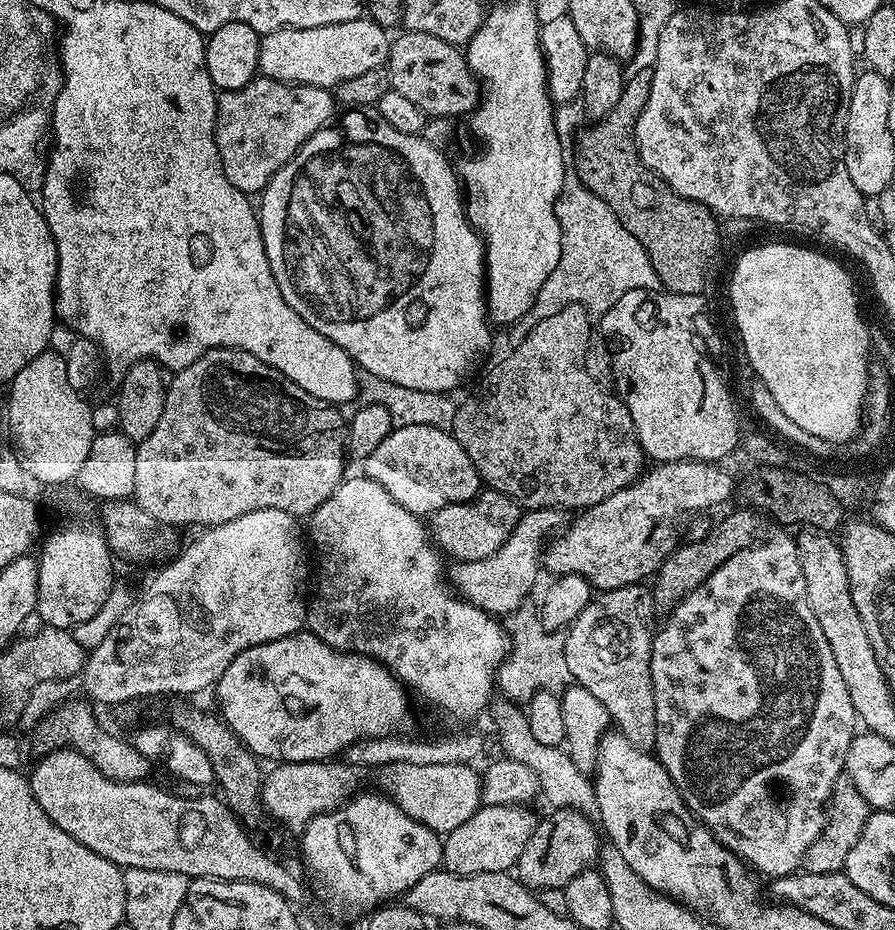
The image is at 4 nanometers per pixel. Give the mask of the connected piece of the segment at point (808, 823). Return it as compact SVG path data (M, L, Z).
M780 530L777 536L769 535L763 542L757 542L751 548L734 554L734 558L722 562L722 566L718 566L718 570L714 570L710 578L703 580L694 591L688 593L671 609L669 616L672 617L653 635L650 658L656 719L656 759L670 774L674 786L680 791L680 797L684 799L684 805L700 823L711 830L716 841L729 848L749 869L755 870L761 877L768 876L767 878L797 871L808 847L824 833L826 805L836 781L841 779L844 772L844 759L858 728L858 717L850 702L846 682L842 682L838 662L834 662L834 654L830 654L830 642L826 642L826 634L822 634L822 626L818 626L818 621L814 619L814 610L810 610L795 539L784 532L787 531Z

